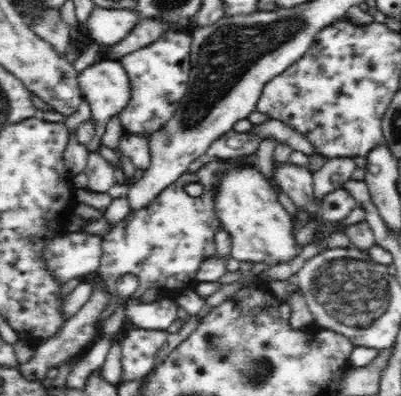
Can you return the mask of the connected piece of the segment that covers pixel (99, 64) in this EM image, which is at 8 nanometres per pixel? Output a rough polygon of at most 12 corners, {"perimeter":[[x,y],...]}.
{"perimeter":[[98,59],[78,73],[98,151],[107,122],[129,104],[129,75]]}

